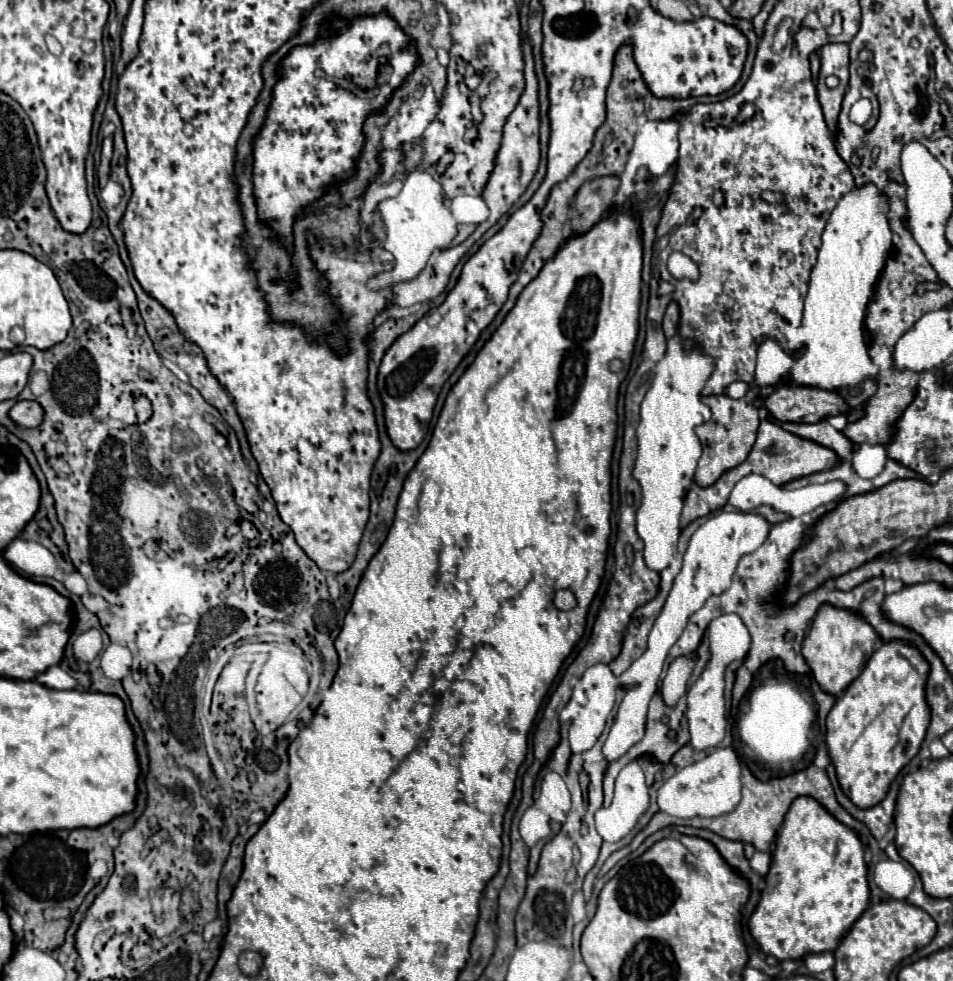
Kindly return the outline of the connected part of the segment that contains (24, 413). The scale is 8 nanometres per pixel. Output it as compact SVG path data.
M25 400L25 402L17 402L11 410L9 410L9 418L23 428L35 428L43 422L43 408L33 402L33 400Z

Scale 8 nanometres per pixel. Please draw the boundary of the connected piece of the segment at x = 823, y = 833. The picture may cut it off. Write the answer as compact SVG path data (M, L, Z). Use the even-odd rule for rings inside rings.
M797 798L791 804L785 822L779 828L765 882L767 886L761 892L761 900L749 918L749 932L759 948L777 960L799 960L807 954L833 952L843 934L869 904L863 844L853 830L835 822L835 818L831 818L831 814L827 814L827 810L823 810L823 806L819 806L813 798Z

